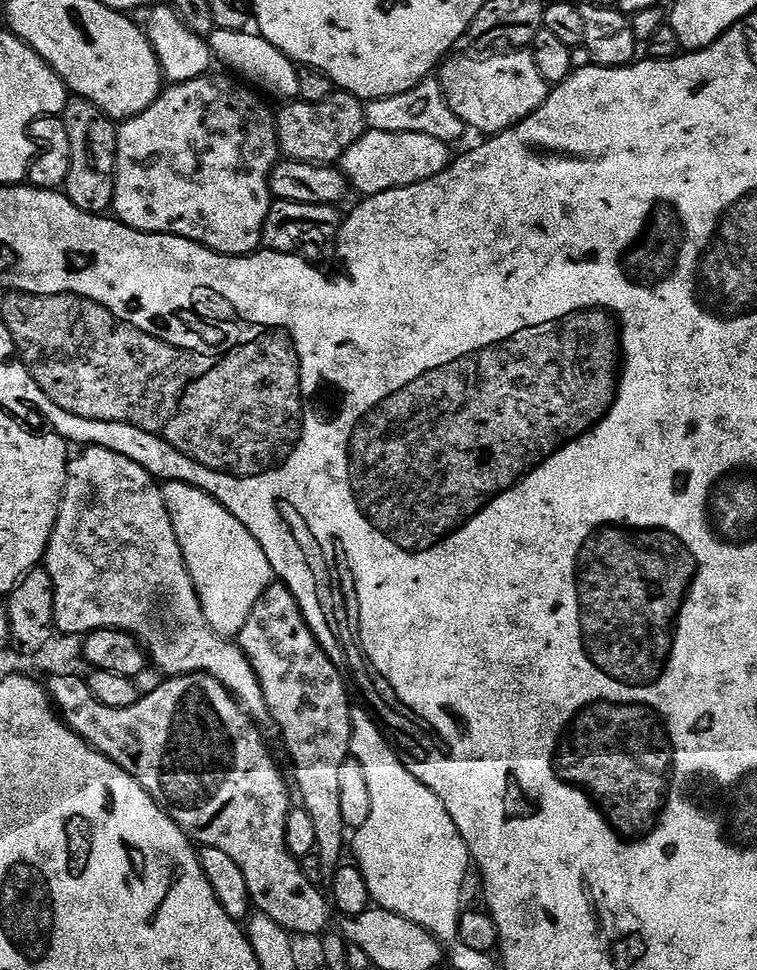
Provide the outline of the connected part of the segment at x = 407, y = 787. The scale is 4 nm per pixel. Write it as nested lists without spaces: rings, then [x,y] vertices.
[[[360,706],[352,710],[350,756],[360,763],[370,785],[370,818],[366,826],[355,829],[356,837],[350,840],[351,851],[356,851],[355,863],[366,878],[373,905],[410,918],[438,938],[456,938],[462,911],[460,895],[468,864],[470,868],[466,842],[438,794],[422,786],[402,766],[398,754],[380,733],[379,723],[363,710]]]

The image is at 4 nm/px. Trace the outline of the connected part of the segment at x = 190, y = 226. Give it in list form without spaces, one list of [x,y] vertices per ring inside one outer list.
[[[223,74],[224,76],[216,75],[199,76],[190,82],[182,82],[181,84],[168,84],[161,91],[160,97],[146,110],[142,110],[142,114],[123,121],[117,127],[116,181],[114,182],[114,198],[112,199],[111,211],[114,213],[115,219],[139,232],[157,232],[158,234],[170,234],[178,238],[186,238],[204,245],[212,252],[220,252],[224,256],[251,256],[253,252],[261,247],[264,238],[266,214],[270,210],[274,199],[269,188],[269,180],[271,172],[274,171],[282,156],[278,134],[276,133],[276,112],[273,109],[268,109],[259,100],[261,97],[251,87],[241,83],[239,79],[228,74]]]

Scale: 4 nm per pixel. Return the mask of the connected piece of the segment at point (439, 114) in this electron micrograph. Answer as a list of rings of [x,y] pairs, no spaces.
[[[429,78],[406,90],[406,94],[394,94],[390,98],[370,100],[364,106],[364,119],[367,127],[373,132],[405,132],[406,134],[430,134],[442,143],[452,146],[466,133],[466,125],[460,121],[458,114],[450,110],[442,94],[439,79]]]

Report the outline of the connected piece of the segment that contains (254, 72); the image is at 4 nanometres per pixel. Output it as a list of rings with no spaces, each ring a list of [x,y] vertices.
[[[216,28],[207,37],[207,42],[212,48],[213,57],[219,63],[221,60],[229,68],[225,68],[229,73],[255,86],[261,93],[269,92],[272,96],[281,96],[281,101],[284,102],[291,102],[299,97],[298,78],[300,74],[297,65],[289,56],[282,54],[282,50],[278,50],[278,46],[274,46],[265,36],[252,30]]]

